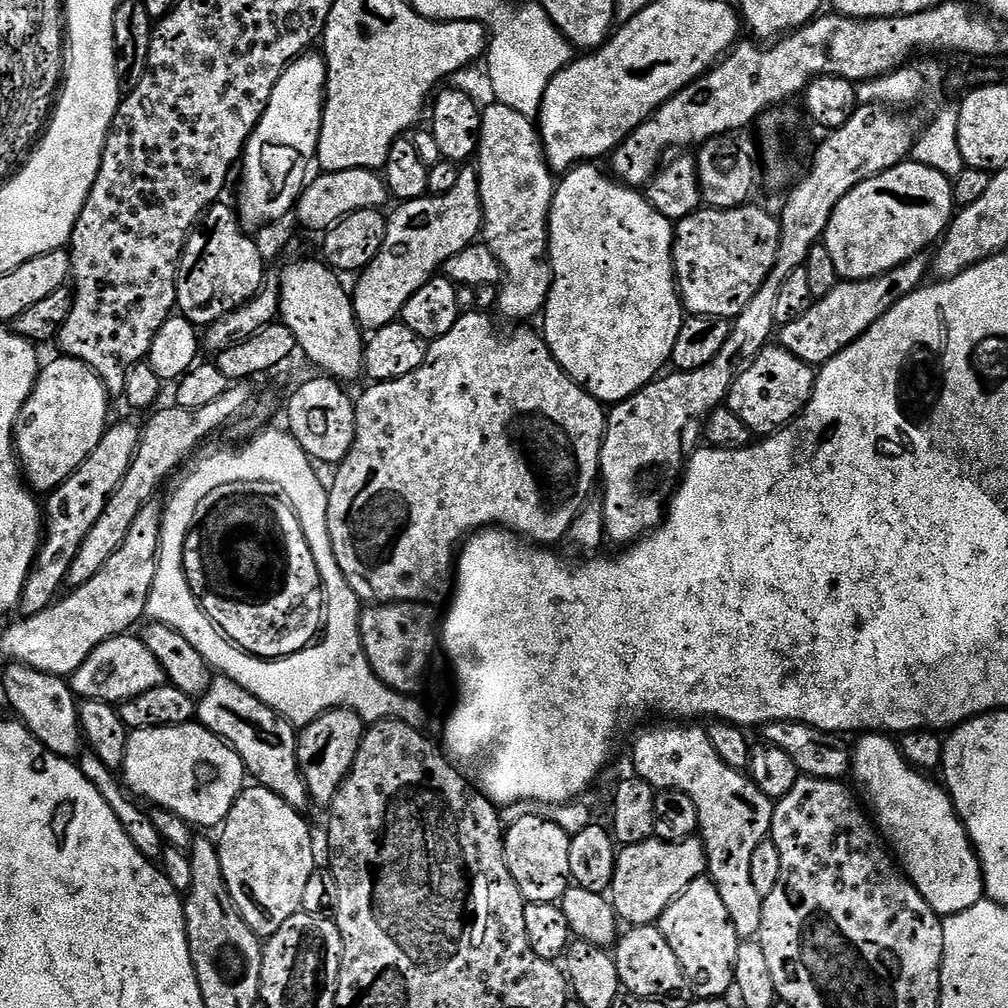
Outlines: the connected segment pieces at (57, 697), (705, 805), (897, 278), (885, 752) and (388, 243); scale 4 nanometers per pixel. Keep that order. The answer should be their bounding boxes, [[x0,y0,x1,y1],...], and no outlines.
[[4,663,82,757],[632,722,774,941],[778,254,929,366],[851,734,985,918],[351,166,484,330]]

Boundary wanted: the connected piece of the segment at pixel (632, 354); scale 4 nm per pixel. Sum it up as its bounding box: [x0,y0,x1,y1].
[542,162,686,406]

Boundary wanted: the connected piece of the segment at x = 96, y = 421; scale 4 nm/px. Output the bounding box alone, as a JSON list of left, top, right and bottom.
[16,355,110,494]

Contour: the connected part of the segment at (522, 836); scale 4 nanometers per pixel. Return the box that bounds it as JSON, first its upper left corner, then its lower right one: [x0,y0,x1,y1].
[504,814,573,904]

